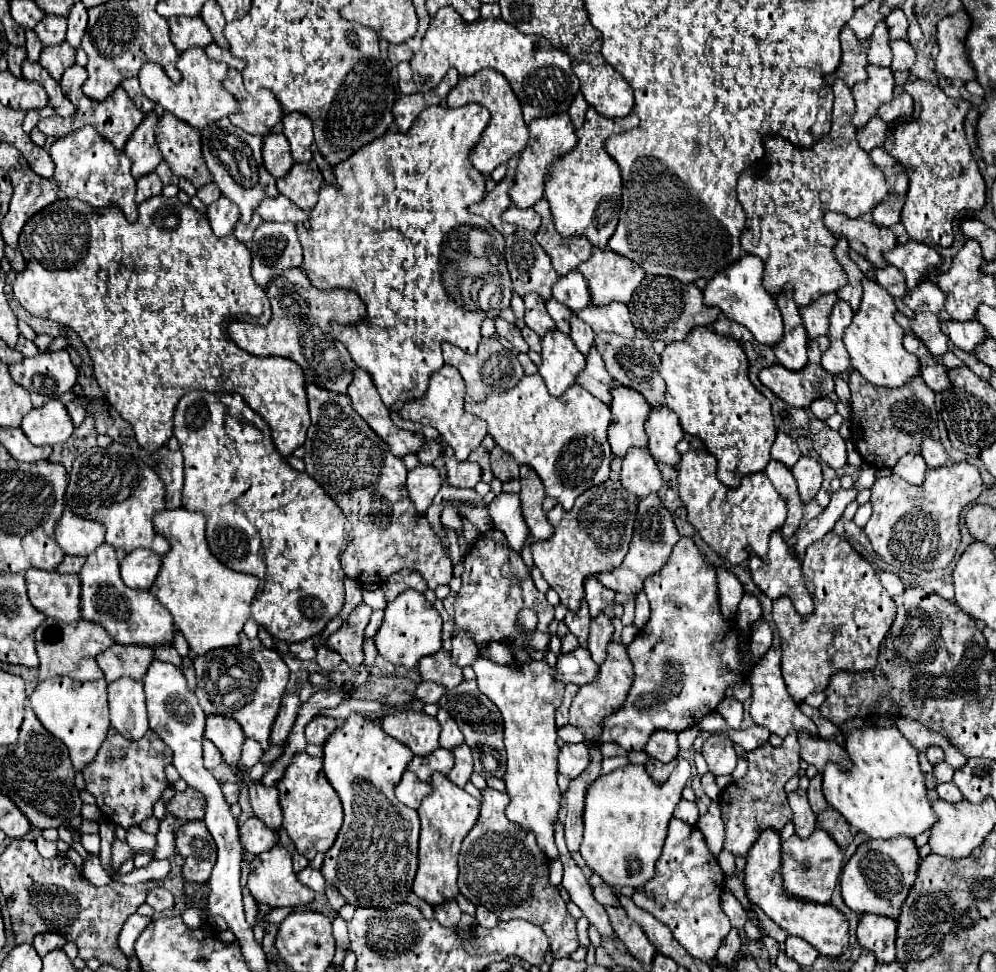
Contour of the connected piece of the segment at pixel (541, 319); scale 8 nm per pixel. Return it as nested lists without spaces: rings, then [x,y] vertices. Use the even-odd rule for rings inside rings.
[[[529,293],[523,297],[525,301],[525,323],[529,329],[533,329],[537,335],[545,335],[547,331],[555,331],[555,323],[553,319],[547,315],[547,309],[545,309],[545,303],[539,295],[535,293]]]

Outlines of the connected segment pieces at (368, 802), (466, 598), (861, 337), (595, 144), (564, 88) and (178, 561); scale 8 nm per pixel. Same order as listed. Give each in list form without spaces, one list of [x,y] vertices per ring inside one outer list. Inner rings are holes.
[[[353,713],[349,719],[335,729],[335,733],[325,743],[325,761],[323,771],[331,787],[337,791],[345,821],[333,843],[325,853],[321,875],[331,883],[353,907],[377,907],[377,909],[395,909],[401,903],[407,903],[411,895],[411,885],[417,873],[417,843],[419,843],[419,817],[417,811],[405,807],[397,801],[393,789],[401,781],[407,763],[411,763],[413,753],[407,745],[389,737],[381,725],[367,721],[361,713]]]
[[[499,529],[481,533],[473,549],[465,557],[465,571],[461,575],[463,585],[455,597],[455,631],[467,629],[473,633],[479,647],[479,657],[487,657],[489,641],[509,641],[515,649],[535,649],[545,651],[549,643],[549,623],[553,621],[553,605],[547,603],[545,595],[533,585],[531,573],[525,567],[521,555],[517,555],[509,545],[505,535]],[[529,607],[539,617],[539,627],[531,637],[519,637],[515,629],[517,613]]]
[[[865,279],[863,281],[863,299],[859,311],[853,315],[853,323],[847,327],[843,341],[851,355],[851,365],[855,371],[859,371],[869,383],[879,387],[903,387],[913,377],[921,373],[921,363],[915,355],[911,355],[903,347],[903,329],[893,319],[897,313],[897,307],[893,303],[893,297],[883,291],[875,281]]]
[[[589,107],[583,127],[577,129],[577,147],[571,153],[563,155],[551,167],[551,175],[545,185],[545,199],[549,201],[559,235],[581,235],[587,237],[593,247],[607,247],[607,241],[617,227],[621,211],[621,175],[619,167],[605,151],[605,141],[611,135],[631,131],[637,125],[639,119],[635,113],[621,119],[611,119],[599,115],[593,107]]]
[[[451,7],[437,11],[423,37],[421,49],[411,59],[413,81],[419,93],[427,93],[439,85],[449,69],[457,69],[461,77],[469,77],[485,67],[499,71],[511,83],[523,107],[525,123],[537,117],[567,113],[571,99],[575,99],[579,91],[579,79],[571,69],[569,55],[555,49],[545,37],[523,35],[503,19],[477,19],[467,23]]]
[[[165,509],[155,515],[155,529],[167,537],[171,551],[163,555],[161,571],[149,591],[173,615],[191,651],[205,655],[219,647],[239,645],[239,633],[249,619],[249,605],[259,589],[259,579],[247,573],[235,573],[213,557],[205,541],[203,513]]]

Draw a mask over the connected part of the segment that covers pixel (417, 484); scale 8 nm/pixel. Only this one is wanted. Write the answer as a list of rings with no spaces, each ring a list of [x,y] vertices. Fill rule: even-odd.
[[[419,465],[417,469],[409,471],[407,491],[409,491],[409,499],[413,501],[413,505],[417,509],[417,515],[427,513],[439,487],[441,487],[441,477],[433,469],[433,465]]]

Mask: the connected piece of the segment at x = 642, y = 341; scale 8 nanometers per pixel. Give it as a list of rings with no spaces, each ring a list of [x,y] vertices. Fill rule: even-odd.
[[[599,333],[595,337],[595,347],[601,353],[601,357],[607,365],[607,371],[615,379],[615,383],[639,391],[653,409],[663,405],[665,383],[663,383],[663,377],[659,375],[659,355],[655,353],[655,349],[647,337],[625,339],[625,337],[611,335],[611,333]]]

